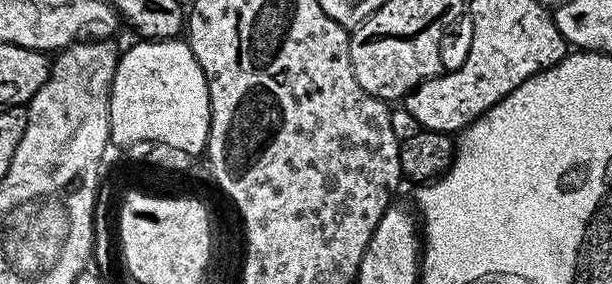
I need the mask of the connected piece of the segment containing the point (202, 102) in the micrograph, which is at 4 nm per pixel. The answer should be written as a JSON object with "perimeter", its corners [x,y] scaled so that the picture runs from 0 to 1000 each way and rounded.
{"perimeter":[[[289,130],[221,151],[221,165],[194,190],[186,296],[180,317],[181,507],[188,521],[211,525],[229,496],[255,496],[268,511],[288,511],[288,525],[301,525],[301,539],[309,546],[328,549],[335,535],[343,465],[343,331],[309,148]]]}

